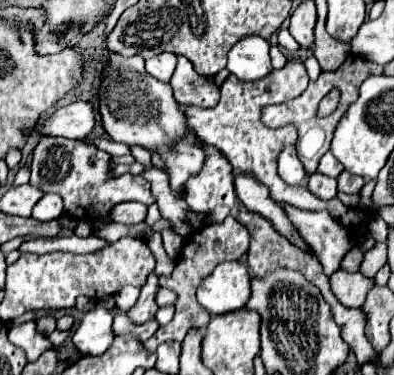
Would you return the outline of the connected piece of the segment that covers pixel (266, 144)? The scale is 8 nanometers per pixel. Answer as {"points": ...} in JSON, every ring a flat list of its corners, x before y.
{"points":[[289,60,283,68,273,70,263,80,255,82,241,82,237,76,229,74,229,78,220,87,220,100,215,108,211,110,183,108,187,114,187,124,191,124,191,130,195,130,199,140,219,148,219,152,227,156,235,174,249,174,261,184,265,184,275,202,287,202,301,210,327,210,337,222,341,222,349,230,353,240,359,242,359,238,367,234,369,212,363,212,363,208,349,208,339,198,327,202,319,200,317,196,311,196,311,192,305,186,299,188,287,186,277,174,277,158,279,158,279,148,285,148,287,144,293,146,297,142,297,130,295,126,269,130,261,124,261,108,267,104,277,104,299,96,307,86,307,78,309,76,303,62,295,60]]}

